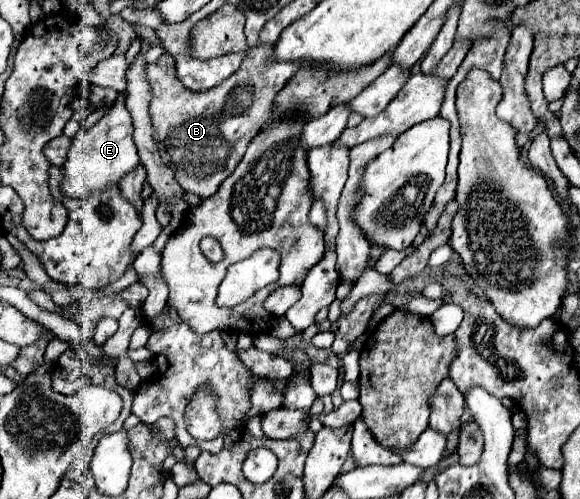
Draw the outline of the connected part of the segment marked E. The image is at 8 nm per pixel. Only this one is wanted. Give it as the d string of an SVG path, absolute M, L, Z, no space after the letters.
M119 93L111 110L93 128L77 132L69 152L69 160L63 164L65 180L61 188L67 196L89 198L93 192L105 190L109 184L117 184L119 178L131 172L137 164L139 156L133 142L131 116L125 108L123 94Z

